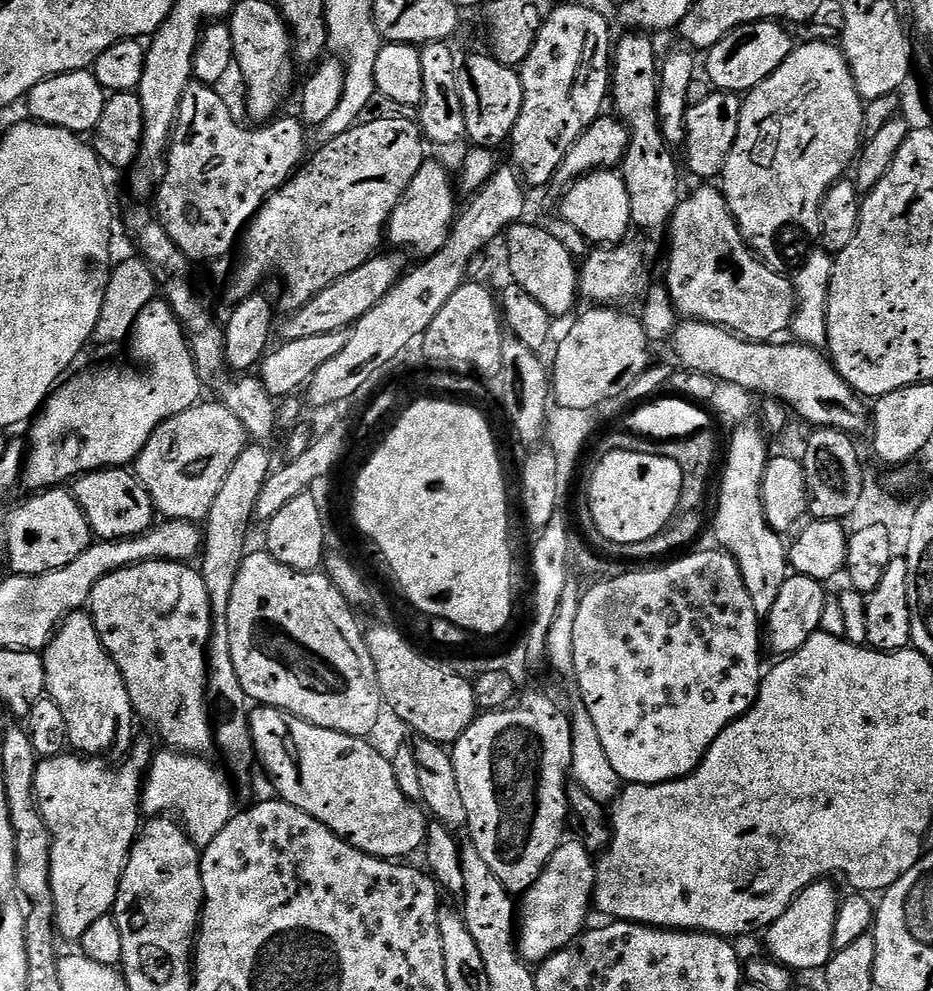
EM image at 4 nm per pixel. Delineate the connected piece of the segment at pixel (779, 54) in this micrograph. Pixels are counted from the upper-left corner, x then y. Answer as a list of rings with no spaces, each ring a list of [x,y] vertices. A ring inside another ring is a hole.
[[[763,20],[757,24],[742,26],[728,34],[726,38],[722,38],[722,42],[707,49],[708,61],[705,64],[703,61],[702,64],[703,71],[704,68],[708,71],[706,73],[708,83],[713,89],[721,92],[737,94],[751,92],[754,86],[770,78],[770,74],[774,74],[774,70],[778,70],[778,66],[782,66],[782,62],[786,62],[786,58],[792,53],[794,41],[787,30],[789,31],[783,23]]]

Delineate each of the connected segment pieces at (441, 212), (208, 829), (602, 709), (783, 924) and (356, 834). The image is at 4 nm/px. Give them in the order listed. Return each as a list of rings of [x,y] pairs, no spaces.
[[[425,159],[418,174],[414,174],[414,182],[406,186],[398,206],[390,214],[386,229],[387,243],[393,249],[413,252],[416,258],[433,256],[447,242],[457,215],[456,196],[452,193],[452,180],[447,170],[436,160]]]
[[[157,751],[153,755],[144,777],[143,815],[148,818],[175,818],[197,848],[203,850],[210,846],[210,842],[214,842],[214,838],[218,838],[218,833],[234,814],[232,788],[224,781],[225,773],[220,773],[203,755],[163,751]]]
[[[715,550],[715,551],[716,551],[716,552],[692,552],[692,551],[689,551],[689,552],[688,552],[688,553],[687,553],[687,554],[684,554],[684,555],[688,555],[688,554],[689,554],[689,556],[684,556],[684,555],[681,555],[681,556],[680,556],[680,557],[679,557],[679,558],[676,558],[676,559],[680,559],[680,558],[681,558],[681,560],[676,560],[676,561],[674,561],[674,562],[673,562],[673,564],[664,564],[664,563],[661,563],[661,564],[660,564],[660,565],[659,565],[659,566],[652,566],[652,567],[649,567],[649,568],[652,568],[652,569],[650,569],[650,570],[649,570],[649,572],[640,572],[640,570],[633,570],[633,571],[632,571],[632,572],[631,572],[631,573],[630,573],[630,574],[626,574],[626,575],[625,575],[625,576],[623,576],[623,577],[622,577],[622,578],[614,578],[614,579],[613,579],[613,580],[602,580],[602,581],[599,581],[599,582],[596,582],[596,583],[593,583],[593,584],[592,584],[592,585],[591,585],[591,587],[592,587],[592,589],[590,589],[590,590],[589,590],[589,592],[587,592],[587,591],[585,591],[585,592],[584,592],[584,593],[583,593],[583,595],[581,595],[581,597],[580,597],[580,605],[579,605],[579,606],[578,606],[578,618],[574,618],[574,654],[573,654],[573,655],[572,655],[572,657],[573,657],[573,658],[574,658],[574,670],[575,670],[575,671],[576,671],[576,675],[575,675],[575,677],[574,677],[574,683],[576,683],[576,684],[577,684],[577,686],[578,686],[578,687],[580,687],[580,694],[581,694],[581,696],[580,696],[580,698],[581,698],[581,699],[582,699],[582,702],[583,702],[583,703],[584,703],[584,705],[585,705],[585,706],[586,706],[586,708],[587,708],[587,710],[588,710],[588,718],[589,718],[589,719],[590,719],[590,720],[592,720],[592,721],[593,721],[593,722],[594,722],[594,730],[598,730],[598,738],[602,738],[602,750],[606,750],[606,758],[610,758],[610,766],[614,766],[614,770],[618,770],[618,774],[619,774],[619,775],[620,775],[620,779],[621,779],[621,781],[623,781],[623,783],[624,783],[624,784],[625,784],[625,785],[629,785],[629,784],[664,784],[664,783],[666,783],[666,782],[667,782],[667,780],[681,780],[681,779],[682,779],[682,777],[683,777],[683,776],[689,776],[689,774],[690,774],[690,773],[691,773],[691,772],[693,772],[693,770],[695,770],[695,769],[696,769],[696,767],[698,767],[698,766],[699,766],[699,764],[700,764],[700,763],[701,763],[701,762],[703,762],[703,761],[704,761],[704,756],[705,756],[705,754],[707,754],[707,753],[708,753],[708,751],[709,751],[709,750],[710,750],[710,746],[711,746],[711,745],[712,745],[712,744],[713,744],[713,742],[715,742],[715,741],[716,741],[716,739],[717,739],[717,738],[718,738],[718,734],[722,734],[722,730],[726,730],[726,726],[730,726],[730,725],[731,725],[731,724],[732,724],[732,723],[733,723],[733,722],[734,722],[734,721],[735,721],[735,720],[737,720],[737,718],[739,718],[739,716],[745,716],[745,714],[746,714],[746,713],[748,713],[748,711],[749,711],[749,710],[750,710],[750,706],[751,706],[751,705],[752,705],[752,703],[753,703],[753,702],[755,702],[755,700],[756,700],[756,695],[758,695],[758,693],[760,693],[760,682],[761,682],[761,679],[762,679],[762,667],[761,667],[761,668],[760,668],[760,644],[761,644],[761,648],[762,648],[762,632],[761,632],[761,629],[760,629],[760,632],[759,632],[759,630],[758,630],[758,629],[756,629],[756,628],[744,628],[744,612],[746,612],[746,614],[748,614],[748,613],[751,613],[751,612],[752,612],[752,606],[751,606],[751,600],[750,600],[750,594],[749,594],[749,593],[748,593],[748,592],[747,592],[747,590],[746,590],[746,586],[745,586],[745,585],[744,585],[744,579],[743,579],[743,578],[742,578],[742,574],[741,574],[741,573],[740,573],[740,567],[739,567],[739,566],[738,566],[738,562],[737,562],[737,561],[736,561],[736,559],[735,559],[735,558],[733,558],[733,556],[731,556],[731,554],[729,554],[729,553],[728,553],[728,552],[725,552],[725,551],[723,551],[723,550]]]
[[[831,879],[816,880],[810,886],[806,886],[806,890],[802,890],[798,894],[798,898],[794,898],[794,902],[790,902],[790,906],[786,910],[786,914],[782,914],[782,918],[778,918],[763,933],[764,944],[768,947],[767,955],[782,964],[793,973],[812,972],[827,968],[832,960],[832,954],[836,951],[834,946],[834,928],[838,922],[838,912],[842,901],[841,893],[836,893],[836,888],[831,884]]]
[[[274,706],[253,707],[248,721],[259,763],[264,763],[279,799],[318,818],[358,850],[383,860],[400,862],[425,847],[429,825],[425,809],[402,794],[391,759],[368,744],[372,742],[314,726]]]

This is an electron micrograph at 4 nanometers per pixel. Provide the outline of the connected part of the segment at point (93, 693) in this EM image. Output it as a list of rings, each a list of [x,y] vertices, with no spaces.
[[[84,610],[70,612],[52,635],[42,655],[44,686],[47,695],[66,718],[69,745],[88,758],[104,758],[109,755],[107,752],[112,751],[127,753],[134,743],[130,694],[91,615]]]

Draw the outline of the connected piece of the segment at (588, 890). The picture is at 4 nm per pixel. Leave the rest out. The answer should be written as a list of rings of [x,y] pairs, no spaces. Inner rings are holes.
[[[572,838],[572,841],[566,840],[563,841],[560,845],[560,848],[555,852],[554,855],[551,856],[550,862],[547,863],[544,868],[542,874],[535,880],[534,886],[528,888],[528,891],[523,895],[521,904],[520,904],[520,929],[518,932],[518,951],[521,957],[530,964],[540,964],[547,960],[549,957],[553,955],[555,952],[565,951],[567,949],[567,945],[572,942],[575,943],[579,936],[585,931],[588,922],[586,922],[588,918],[588,910],[593,907],[594,897],[595,897],[595,889],[596,889],[596,867],[593,855],[590,853],[587,847],[579,840]]]

